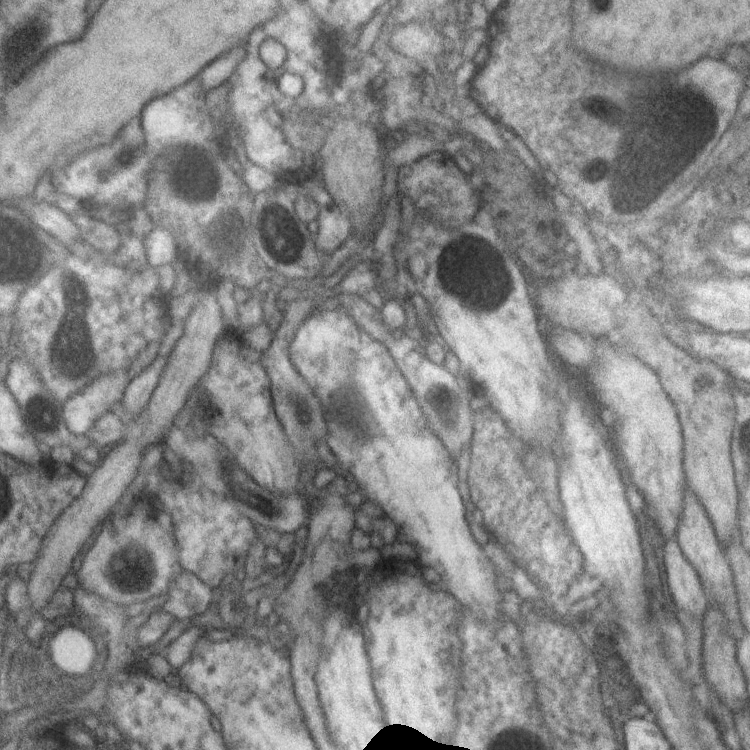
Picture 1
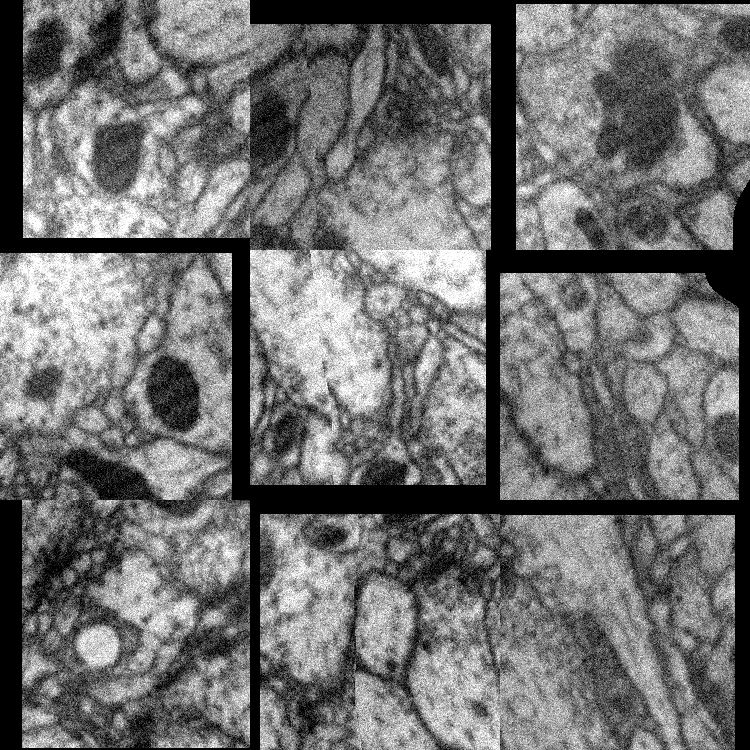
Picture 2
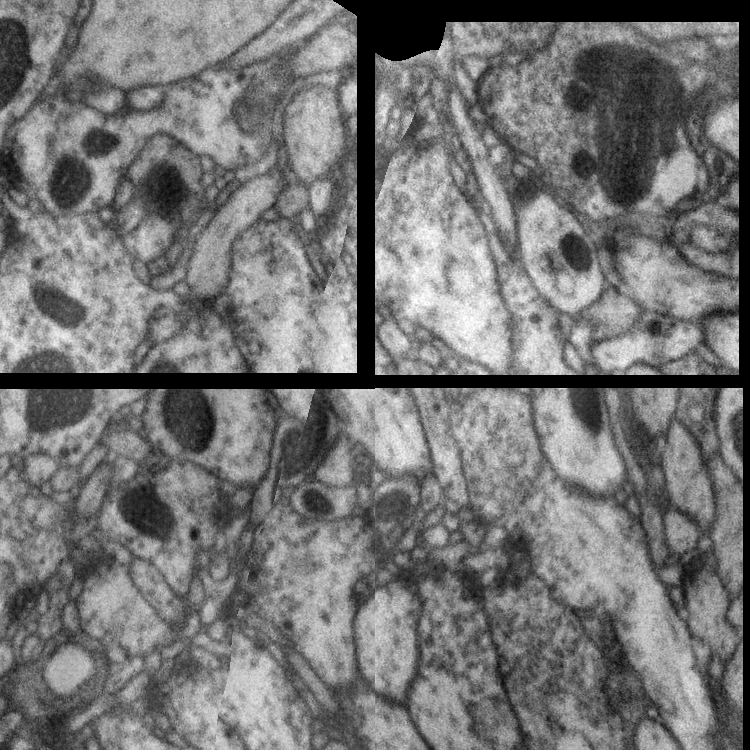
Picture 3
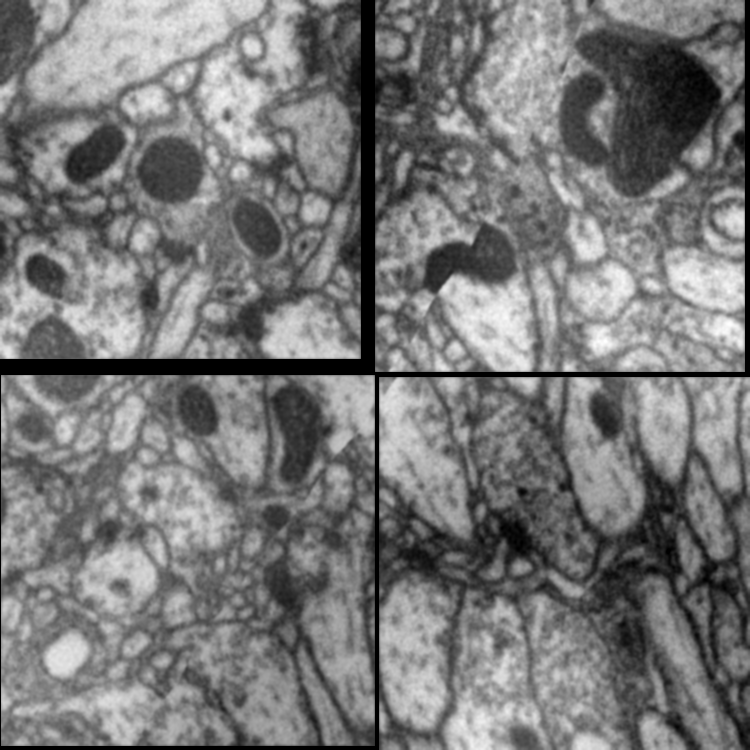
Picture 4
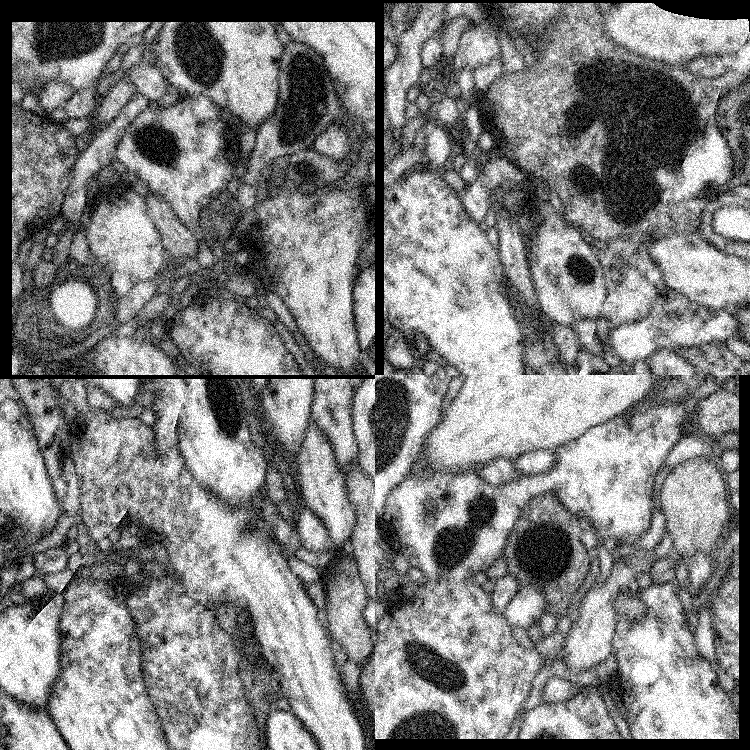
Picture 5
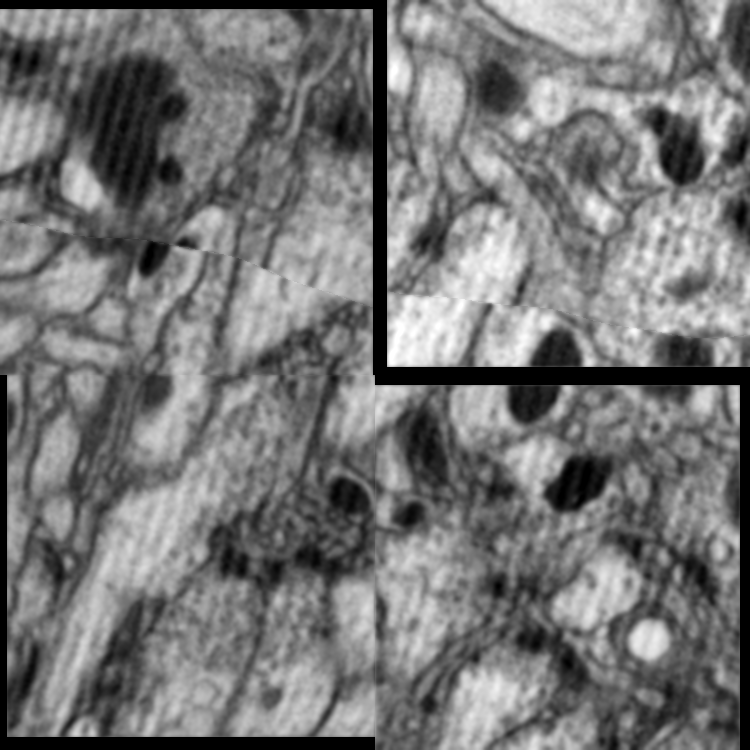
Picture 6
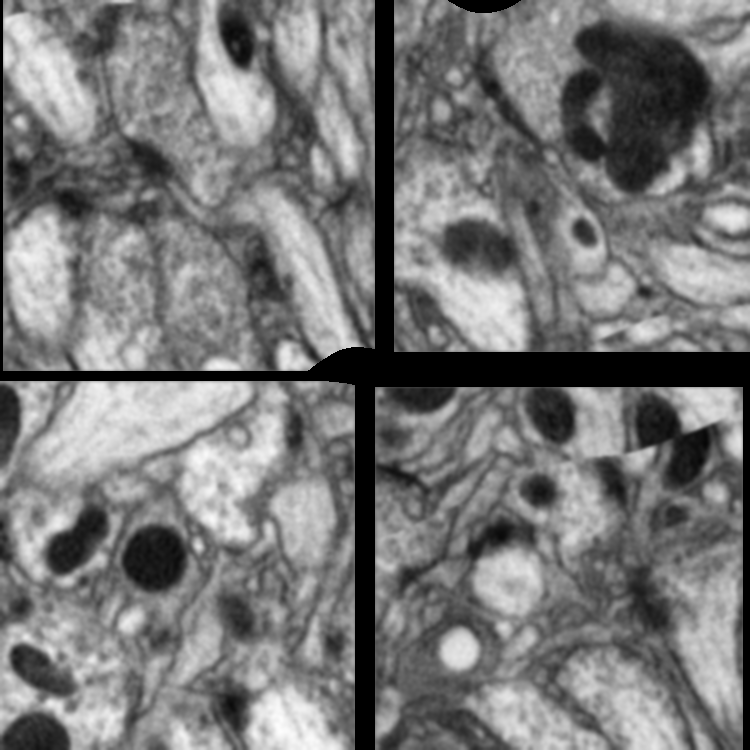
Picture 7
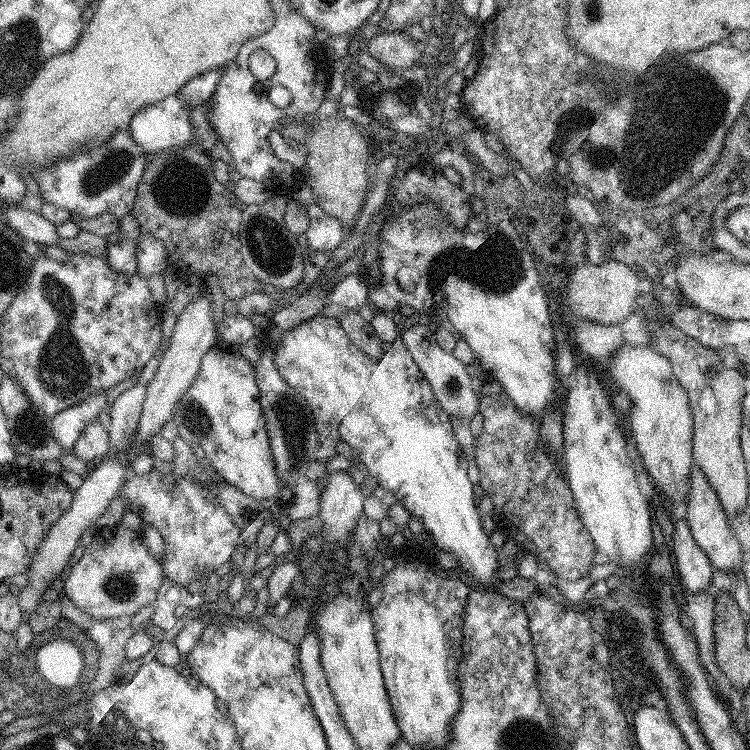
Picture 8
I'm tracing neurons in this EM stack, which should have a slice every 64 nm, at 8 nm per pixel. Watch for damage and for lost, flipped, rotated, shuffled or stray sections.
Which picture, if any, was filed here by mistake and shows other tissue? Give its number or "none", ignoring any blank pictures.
none

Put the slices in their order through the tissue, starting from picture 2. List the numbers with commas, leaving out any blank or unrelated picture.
2, 6, 3, 5, 7, 4, 8, 1

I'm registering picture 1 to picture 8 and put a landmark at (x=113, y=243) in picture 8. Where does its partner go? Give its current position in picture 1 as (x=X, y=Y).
(x=124, y=231)

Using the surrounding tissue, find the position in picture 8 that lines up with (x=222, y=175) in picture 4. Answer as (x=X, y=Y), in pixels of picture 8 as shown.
(x=232, y=191)

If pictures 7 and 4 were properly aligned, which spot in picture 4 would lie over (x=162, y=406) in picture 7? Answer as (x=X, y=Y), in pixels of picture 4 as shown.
(x=178, y=16)

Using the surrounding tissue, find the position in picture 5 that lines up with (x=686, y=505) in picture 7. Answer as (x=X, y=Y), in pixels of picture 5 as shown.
(x=303, y=160)

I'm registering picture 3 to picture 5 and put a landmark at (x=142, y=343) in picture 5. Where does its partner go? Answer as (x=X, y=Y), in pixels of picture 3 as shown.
(x=135, y=713)

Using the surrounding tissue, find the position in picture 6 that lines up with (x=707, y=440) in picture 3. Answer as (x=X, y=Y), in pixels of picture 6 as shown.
(x=33, y=430)

